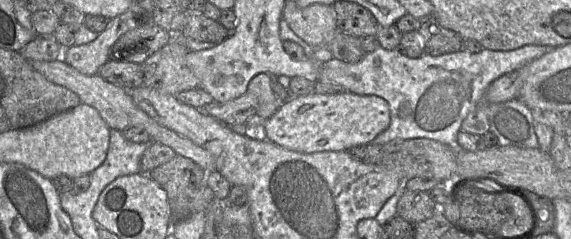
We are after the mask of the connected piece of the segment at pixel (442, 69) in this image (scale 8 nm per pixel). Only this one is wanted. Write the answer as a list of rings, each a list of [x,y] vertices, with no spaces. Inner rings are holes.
[[[529,44],[506,51],[484,48],[478,53],[472,53],[463,49],[439,56],[424,53],[418,58],[409,58],[398,48],[386,50],[378,47],[355,64],[335,58],[322,63],[317,82],[338,84],[347,92],[376,95],[387,101],[390,108],[390,124],[367,145],[385,145],[396,138],[427,138],[456,146],[463,120],[483,102],[485,92],[492,82],[555,48]]]

